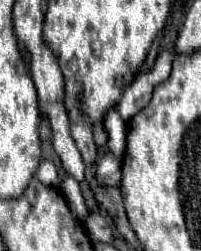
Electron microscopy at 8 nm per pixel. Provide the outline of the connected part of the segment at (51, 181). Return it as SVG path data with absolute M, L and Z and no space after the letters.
M41 161L37 167L37 179L49 187L59 187L59 177L57 177L57 169L51 161Z

